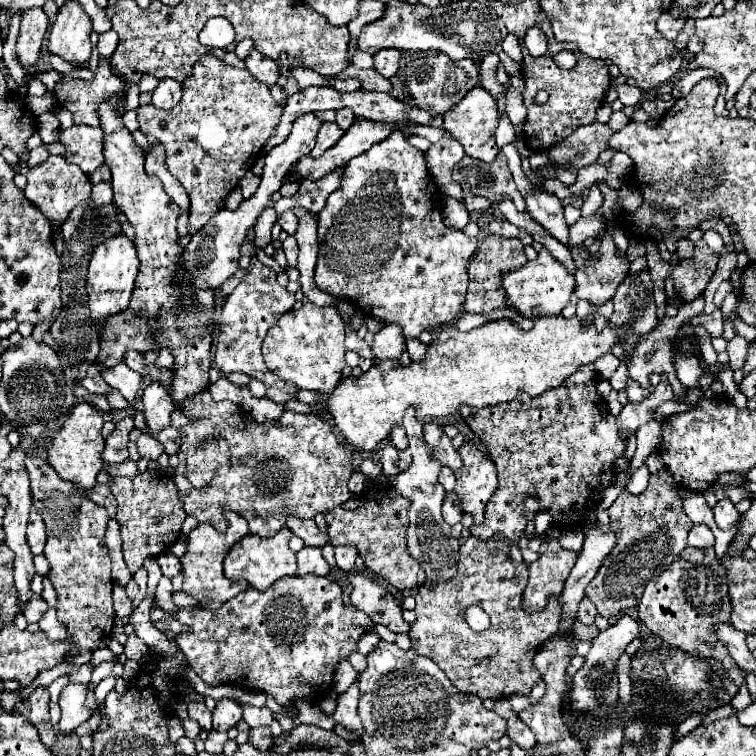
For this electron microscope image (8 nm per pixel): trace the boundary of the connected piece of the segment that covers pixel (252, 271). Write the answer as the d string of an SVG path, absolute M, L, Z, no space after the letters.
M252 257L244 279L230 293L230 297L224 301L220 321L218 321L220 333L218 333L218 341L216 341L216 349L214 349L214 363L216 363L218 371L222 371L222 373L240 371L240 373L246 373L248 377L262 381L266 385L266 397L274 403L280 403L280 405L290 401L290 399L296 399L300 389L298 389L298 385L280 381L264 365L260 347L262 347L262 339L266 337L268 329L278 321L280 315L284 315L286 311L292 309L294 301L296 301L294 293L290 293L278 285L276 273L270 267L266 267L262 261Z

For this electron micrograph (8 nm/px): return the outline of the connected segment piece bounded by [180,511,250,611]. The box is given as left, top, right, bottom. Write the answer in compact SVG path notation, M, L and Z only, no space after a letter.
M227 511L224 514L228 523L228 529L225 533L216 531L208 523L200 523L190 535L188 535L188 551L180 559L182 561L182 571L184 571L184 593L196 597L200 601L200 607L216 611L220 609L226 601L236 597L240 591L248 589L246 581L230 581L222 573L222 561L226 553L232 549L232 545L240 540L244 535L250 533L247 521L233 511Z

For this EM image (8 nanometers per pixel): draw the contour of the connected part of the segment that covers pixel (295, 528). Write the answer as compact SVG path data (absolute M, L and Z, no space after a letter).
M288 517L288 529L298 535L306 547L324 547L328 543L328 533L322 533L314 521L310 519L298 519L298 517Z

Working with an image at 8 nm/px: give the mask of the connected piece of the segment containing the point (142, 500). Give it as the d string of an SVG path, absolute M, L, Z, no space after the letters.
M144 471L138 473L134 479L114 477L110 489L118 501L116 521L120 525L124 561L128 565L128 571L136 573L142 567L144 559L158 557L160 553L168 551L168 545L172 545L182 535L186 513L182 509L182 501L178 497L172 477L166 477L162 473Z

